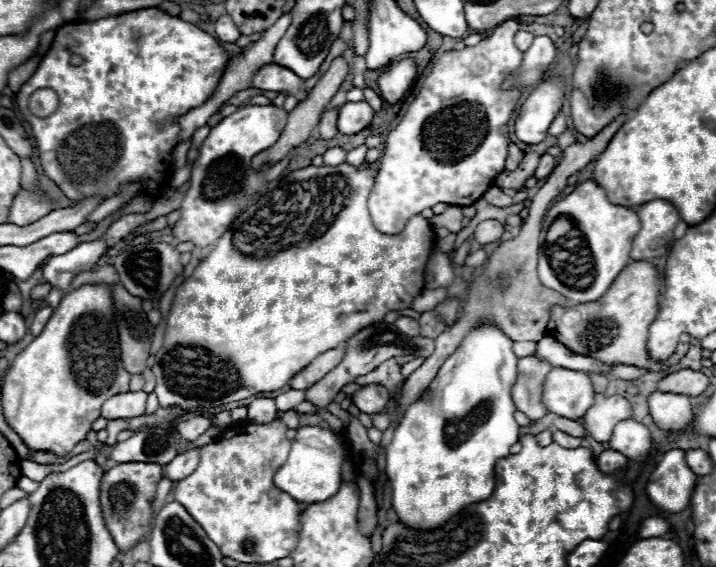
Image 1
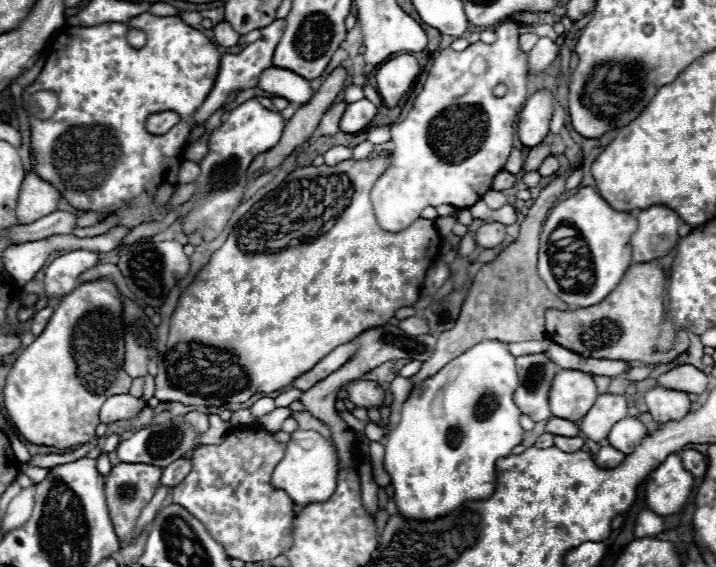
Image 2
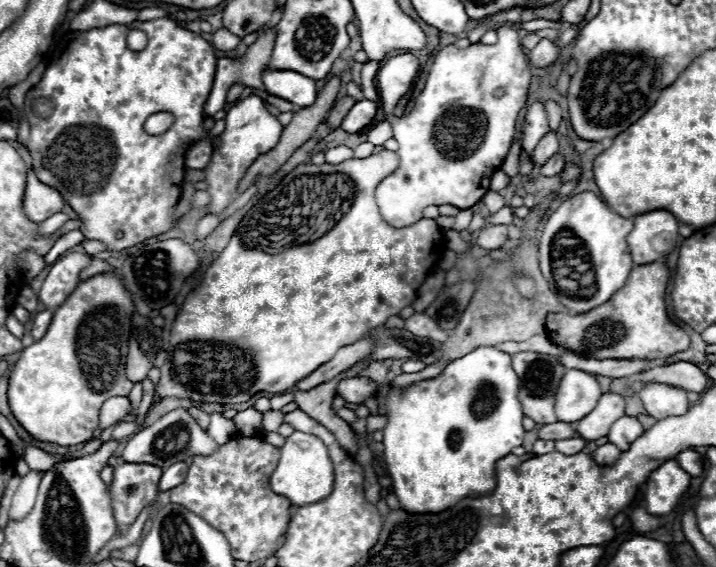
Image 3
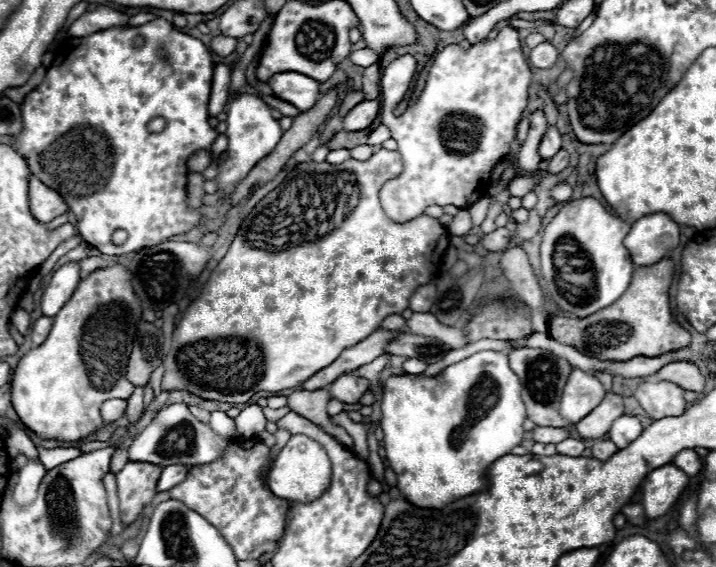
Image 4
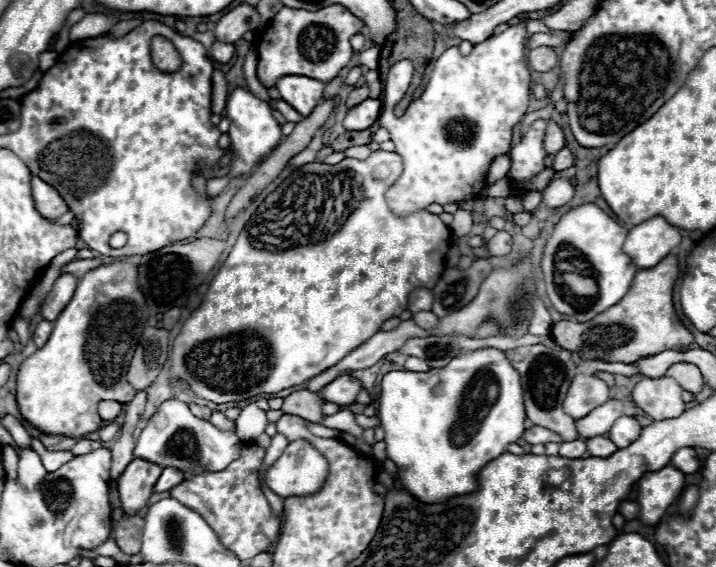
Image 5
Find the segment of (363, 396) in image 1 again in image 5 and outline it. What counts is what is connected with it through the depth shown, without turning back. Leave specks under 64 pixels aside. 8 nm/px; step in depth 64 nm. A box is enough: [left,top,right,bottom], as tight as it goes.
[320,374,362,406]

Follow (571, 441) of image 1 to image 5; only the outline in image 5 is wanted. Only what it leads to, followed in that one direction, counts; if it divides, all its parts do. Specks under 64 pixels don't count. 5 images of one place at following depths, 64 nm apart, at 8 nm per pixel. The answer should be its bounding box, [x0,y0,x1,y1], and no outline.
[560,440,586,458]

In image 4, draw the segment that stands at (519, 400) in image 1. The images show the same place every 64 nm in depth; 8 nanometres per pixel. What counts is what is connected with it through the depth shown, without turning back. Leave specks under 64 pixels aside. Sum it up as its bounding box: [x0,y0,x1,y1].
[508,348,572,430]

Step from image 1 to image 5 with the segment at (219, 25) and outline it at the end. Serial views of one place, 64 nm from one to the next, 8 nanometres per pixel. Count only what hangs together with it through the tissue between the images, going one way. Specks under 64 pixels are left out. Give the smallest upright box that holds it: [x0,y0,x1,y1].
[208,42,234,64]

